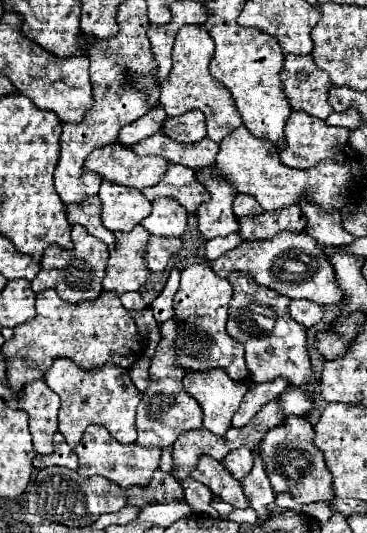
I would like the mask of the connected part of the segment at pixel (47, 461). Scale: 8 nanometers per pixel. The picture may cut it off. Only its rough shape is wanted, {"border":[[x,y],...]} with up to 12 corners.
{"border":[[60,433],[52,455],[36,455],[34,467],[78,467],[76,453]]}

